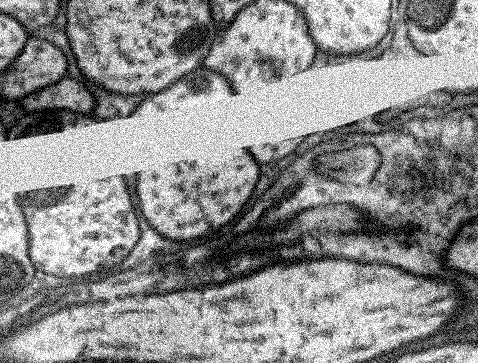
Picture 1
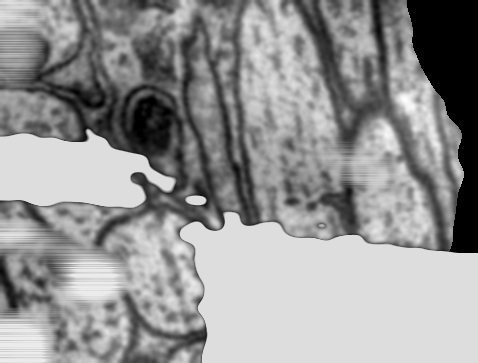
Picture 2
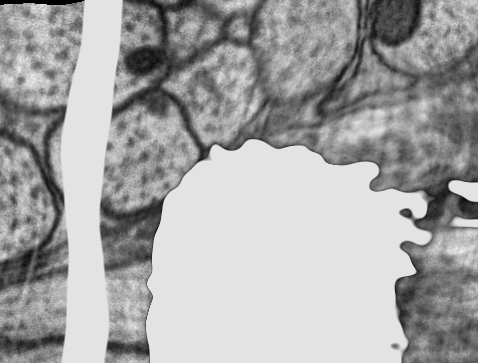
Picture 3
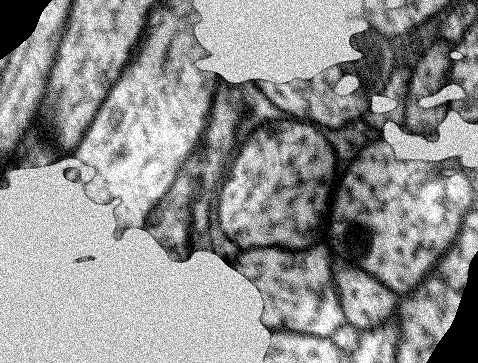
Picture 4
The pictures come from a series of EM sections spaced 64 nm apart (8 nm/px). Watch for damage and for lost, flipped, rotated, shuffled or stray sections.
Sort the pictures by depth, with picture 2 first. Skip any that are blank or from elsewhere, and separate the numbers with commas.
2, 1, 3, 4

